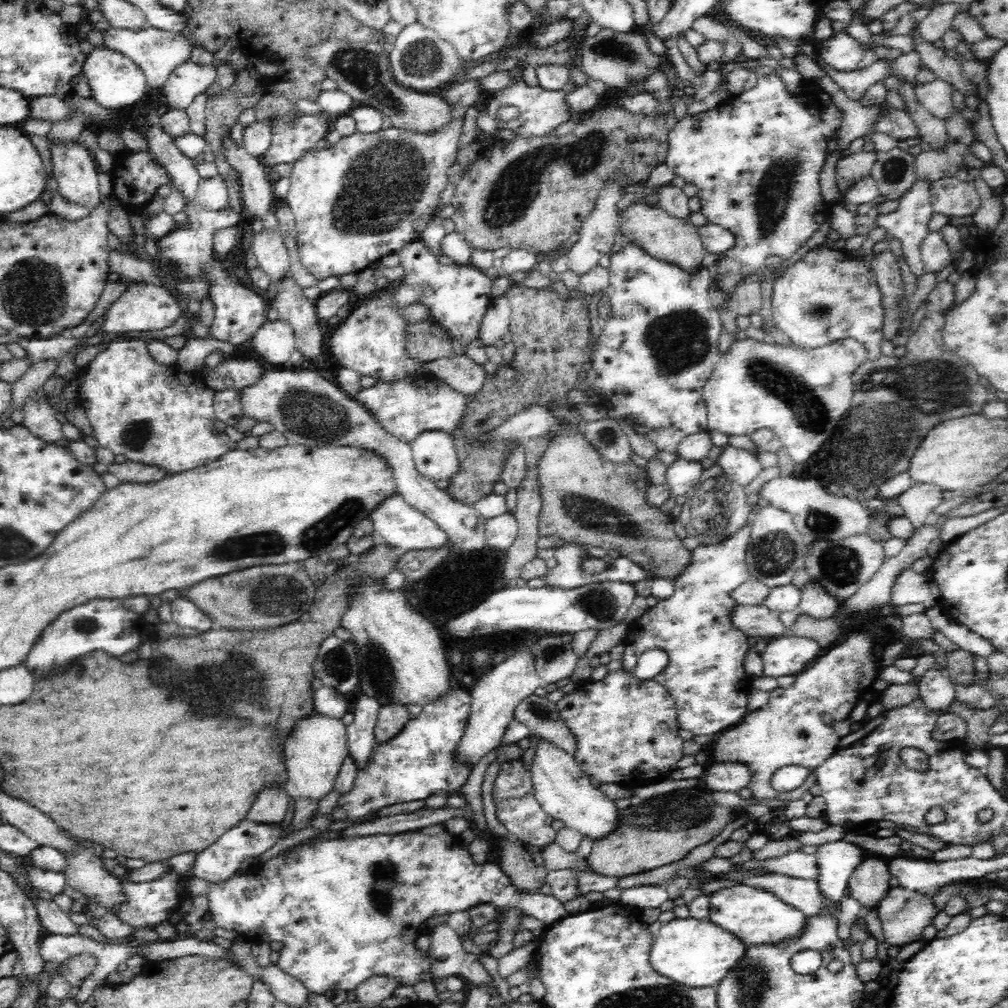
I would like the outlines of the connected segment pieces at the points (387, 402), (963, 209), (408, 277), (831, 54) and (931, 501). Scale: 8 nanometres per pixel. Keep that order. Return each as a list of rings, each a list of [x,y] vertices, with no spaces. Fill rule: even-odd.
[[[426,378],[410,382],[377,382],[371,388],[363,388],[354,398],[378,419],[386,432],[408,443],[426,431],[452,434],[466,418],[469,405],[466,395],[453,390],[448,383],[440,379],[430,382]]]
[[[940,178],[931,184],[931,205],[936,214],[946,216],[971,216],[981,203],[972,182],[958,178]]]
[[[421,239],[406,244],[399,251],[400,262],[403,268],[403,276],[400,281],[404,284],[416,284],[422,288],[422,298],[420,303],[426,304],[434,316],[437,324],[444,326],[450,330],[452,338],[460,344],[468,344],[470,340],[474,340],[479,336],[481,320],[484,313],[488,310],[492,302],[492,282],[484,270],[472,268],[472,265],[452,264],[452,266],[444,266],[436,262],[436,256],[430,254],[428,249],[420,244]]]
[[[846,29],[816,44],[817,53],[832,68],[850,72],[858,68],[864,54],[864,44],[852,37]]]
[[[914,483],[906,492],[896,496],[896,500],[916,530],[924,525],[926,516],[945,501],[942,493],[943,490],[935,484]]]

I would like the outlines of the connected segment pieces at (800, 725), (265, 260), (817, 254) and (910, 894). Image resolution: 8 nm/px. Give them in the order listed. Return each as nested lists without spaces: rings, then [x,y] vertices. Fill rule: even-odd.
[[[853,631],[838,644],[826,648],[826,652],[818,658],[804,672],[795,676],[792,686],[787,688],[777,687],[769,692],[768,704],[755,711],[748,711],[739,724],[726,730],[722,735],[717,736],[712,742],[714,762],[742,762],[750,765],[750,784],[748,789],[751,796],[756,799],[776,798],[778,800],[791,801],[801,798],[804,792],[809,791],[816,783],[814,770],[820,766],[827,758],[830,758],[838,749],[841,738],[836,734],[832,725],[825,725],[820,720],[821,714],[830,714],[833,722],[840,722],[849,718],[854,705],[861,698],[860,691],[871,688],[871,685],[878,679],[880,670],[874,660],[874,642],[870,633]],[[785,766],[799,766],[807,771],[806,778],[801,779],[801,783],[794,790],[788,792],[778,792],[773,790],[771,778],[774,772]]]
[[[262,229],[254,233],[251,249],[258,259],[257,266],[270,276],[272,285],[286,276],[290,268],[288,248],[278,231]]]
[[[816,247],[796,264],[786,270],[774,284],[774,298],[771,302],[773,322],[796,346],[812,350],[827,343],[851,338],[866,347],[868,360],[876,360],[881,355],[883,315],[881,292],[877,285],[874,269],[868,268],[862,259],[854,260],[843,250],[830,247]]]
[[[891,887],[876,906],[882,923],[885,942],[902,947],[922,940],[924,930],[933,924],[936,911],[933,897],[914,890]]]

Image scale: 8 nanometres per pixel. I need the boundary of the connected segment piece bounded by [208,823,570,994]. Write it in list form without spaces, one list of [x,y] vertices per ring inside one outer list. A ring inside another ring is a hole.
[[[434,823],[418,831],[404,831],[402,833],[392,834],[370,834],[350,836],[350,838],[342,838],[342,840],[322,840],[316,842],[312,846],[304,846],[292,850],[292,852],[284,852],[272,860],[268,860],[266,864],[256,863],[253,869],[256,872],[242,872],[242,876],[230,876],[230,878],[223,879],[220,884],[210,884],[210,914],[211,920],[217,927],[224,928],[228,931],[233,931],[239,934],[239,937],[251,939],[254,942],[282,942],[283,947],[279,950],[279,959],[276,962],[286,974],[302,981],[302,984],[312,994],[324,994],[328,990],[354,990],[358,984],[364,982],[367,978],[374,975],[389,975],[392,978],[397,978],[404,986],[413,986],[418,982],[432,982],[432,969],[430,969],[430,953],[422,952],[416,946],[416,939],[423,932],[420,926],[432,918],[432,916],[440,916],[441,914],[448,914],[448,912],[468,911],[476,905],[484,903],[494,904],[496,908],[516,907],[520,909],[523,914],[534,916],[538,920],[545,922],[547,926],[552,925],[559,919],[567,917],[570,913],[564,907],[564,903],[558,901],[553,895],[548,895],[540,892],[519,892],[514,888],[512,881],[502,870],[500,866],[492,863],[476,863],[470,856],[468,848],[460,848],[456,846],[455,836],[450,836],[444,823]]]

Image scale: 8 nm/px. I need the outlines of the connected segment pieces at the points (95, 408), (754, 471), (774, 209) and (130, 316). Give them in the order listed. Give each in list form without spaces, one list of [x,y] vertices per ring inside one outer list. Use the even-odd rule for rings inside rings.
[[[142,339],[113,340],[88,365],[88,374],[84,376],[84,382],[80,382],[80,401],[76,403],[79,408],[84,408],[84,417],[88,417],[97,442],[115,455],[126,456],[127,461],[157,466],[169,474],[218,460],[230,450],[230,439],[225,431],[214,430],[217,416],[213,401],[217,392],[206,382],[195,381],[194,371],[183,372],[178,364],[166,366],[158,363],[146,345]]]
[[[731,445],[722,447],[722,450],[715,462],[722,467],[722,472],[735,480],[740,487],[750,484],[763,469],[757,455],[752,452]]]
[[[762,70],[758,73],[757,83],[754,87],[742,91],[738,96],[732,97],[727,101],[730,106],[730,114],[722,114],[723,102],[717,108],[700,112],[694,116],[684,116],[676,126],[669,132],[669,150],[665,160],[670,170],[674,170],[676,176],[682,176],[686,183],[691,183],[698,189],[699,203],[701,204],[701,213],[706,216],[706,220],[712,224],[719,224],[722,228],[729,230],[736,240],[734,247],[722,253],[718,264],[712,269],[717,288],[721,288],[722,294],[728,296],[732,294],[734,286],[744,280],[747,276],[756,275],[757,272],[764,269],[766,260],[770,256],[778,256],[780,259],[789,259],[796,251],[801,248],[802,244],[827,222],[830,204],[823,200],[820,189],[820,174],[824,163],[826,163],[828,152],[828,143],[839,136],[839,129],[842,125],[843,111],[837,108],[836,103],[832,101],[832,97],[820,87],[816,82],[810,80],[802,80],[803,97],[794,99],[780,78],[779,74],[773,70]]]
[[[134,281],[134,284],[122,294],[119,299],[114,301],[109,308],[107,308],[105,320],[100,326],[100,332],[123,333],[130,331],[151,331],[162,330],[167,326],[172,326],[177,318],[180,318],[180,306],[178,306],[178,299],[166,287],[158,287],[152,284],[142,284]]]

